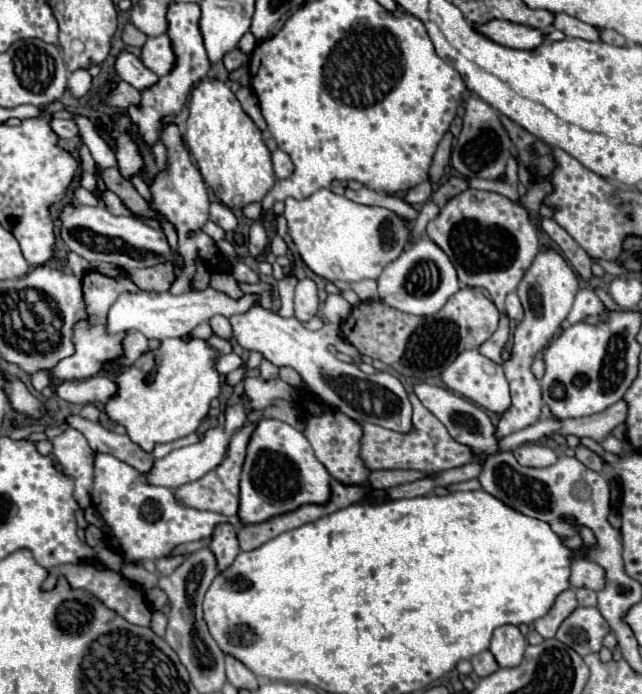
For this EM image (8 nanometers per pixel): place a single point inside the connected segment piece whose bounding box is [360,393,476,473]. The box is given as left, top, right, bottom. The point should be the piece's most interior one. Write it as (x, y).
(428, 448)

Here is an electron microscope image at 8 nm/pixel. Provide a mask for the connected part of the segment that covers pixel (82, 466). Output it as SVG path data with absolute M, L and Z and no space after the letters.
M68 429L62 435L52 439L54 443L54 455L64 465L66 473L74 477L76 491L74 497L82 507L90 505L90 491L92 491L92 463L94 463L94 451L90 451L90 445L86 443L86 437L76 431Z

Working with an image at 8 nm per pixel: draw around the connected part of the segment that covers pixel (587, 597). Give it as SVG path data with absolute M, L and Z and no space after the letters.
M586 587L576 589L576 599L578 599L580 607L594 607L596 605L596 593Z

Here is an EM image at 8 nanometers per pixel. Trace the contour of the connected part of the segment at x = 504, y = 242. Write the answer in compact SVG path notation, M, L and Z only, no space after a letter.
M466 189L440 209L438 217L428 223L426 235L450 257L462 285L482 287L492 295L492 301L500 311L500 323L496 333L480 345L480 353L496 363L502 363L502 347L510 335L510 319L504 313L504 297L510 291L516 291L520 279L540 249L528 211L504 195Z

